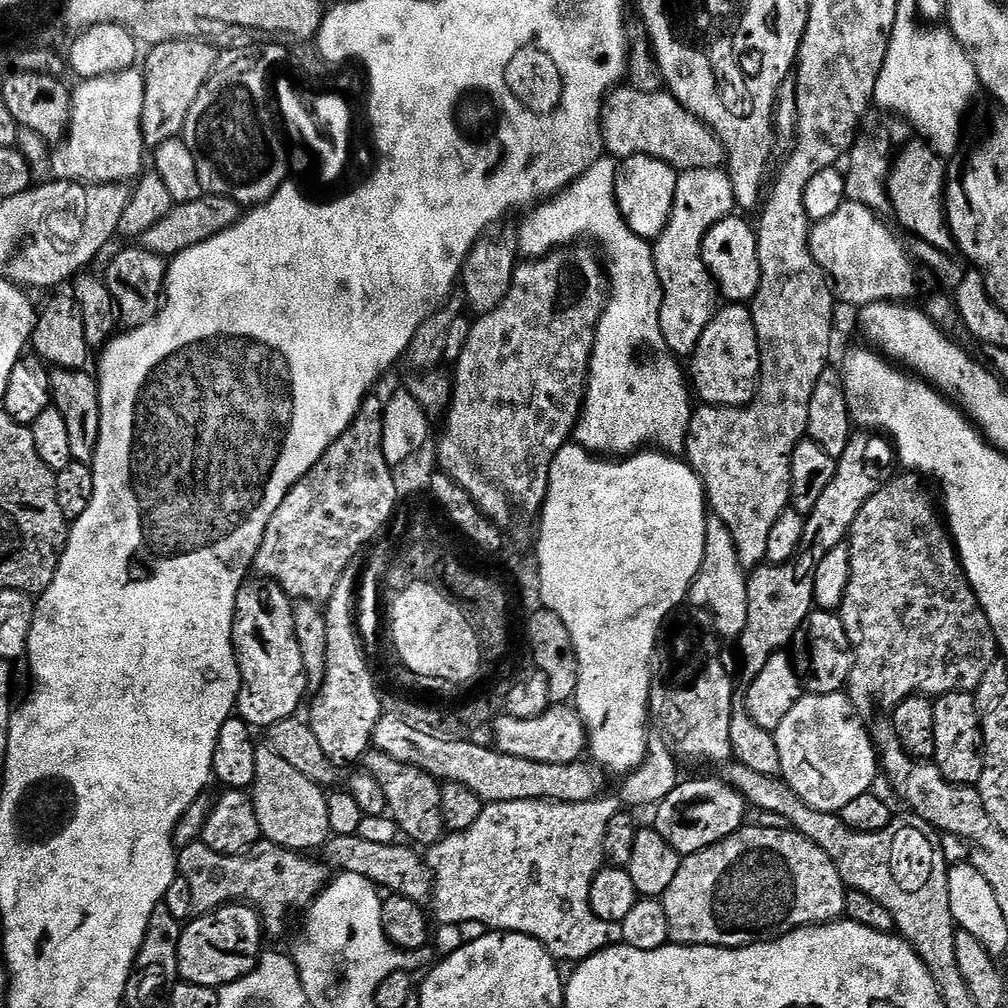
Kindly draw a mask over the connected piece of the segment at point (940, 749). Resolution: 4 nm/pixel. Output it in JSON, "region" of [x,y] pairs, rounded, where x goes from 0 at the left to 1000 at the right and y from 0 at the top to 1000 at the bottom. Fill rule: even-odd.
{"region":[[[940,687],[928,691],[927,704],[927,748],[924,753],[937,774],[957,780],[971,779],[976,763],[972,712],[968,709],[968,692],[962,687]]]}

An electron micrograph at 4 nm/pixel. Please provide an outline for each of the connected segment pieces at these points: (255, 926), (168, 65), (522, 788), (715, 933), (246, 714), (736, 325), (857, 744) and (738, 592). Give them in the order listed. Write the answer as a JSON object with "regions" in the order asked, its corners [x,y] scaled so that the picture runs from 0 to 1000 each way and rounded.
{"regions":[[[[244,896],[221,897],[203,909],[194,909],[182,918],[177,935],[178,971],[185,976],[220,981],[248,966],[260,947],[258,908]]],[[[170,40],[160,44],[150,45],[147,61],[141,63],[143,73],[143,104],[141,105],[141,133],[143,142],[148,148],[153,149],[161,145],[161,141],[176,138],[183,130],[183,122],[188,113],[188,105],[192,105],[192,97],[204,85],[211,71],[215,70],[215,49],[211,45],[203,44],[200,40]]],[[[381,708],[373,718],[367,738],[372,745],[414,762],[416,766],[422,766],[434,776],[455,778],[464,782],[480,798],[515,794],[546,794],[550,798],[572,798],[592,793],[596,789],[596,763],[582,753],[576,752],[564,758],[526,756],[524,752],[510,752],[508,748],[493,746],[491,741],[483,737],[471,738],[470,734],[463,732],[448,736],[438,735],[403,720],[390,708]]],[[[739,819],[727,829],[675,854],[673,868],[657,890],[659,913],[668,937],[699,937],[705,940],[739,940],[773,933],[789,921],[823,917],[837,909],[839,878],[827,855],[804,831],[785,821]]],[[[254,573],[249,577],[243,577],[238,581],[238,588],[234,594],[234,611],[230,614],[230,640],[234,646],[234,656],[238,662],[238,688],[234,690],[234,700],[232,703],[233,709],[245,716],[251,723],[264,724],[268,720],[272,720],[272,716],[280,716],[281,714],[289,714],[295,709],[294,706],[298,702],[298,697],[302,694],[302,687],[307,686],[306,668],[302,666],[300,661],[300,645],[296,645],[296,637],[292,629],[292,609],[290,608],[292,599],[291,596],[280,586],[277,581],[269,577],[263,577],[261,574]]],[[[726,300],[715,305],[706,314],[704,323],[696,331],[690,348],[685,354],[685,381],[689,392],[694,392],[699,402],[707,405],[736,405],[750,393],[750,383],[754,380],[754,344],[752,331],[748,327],[745,305],[734,300]]],[[[828,687],[822,690],[795,689],[794,695],[776,712],[776,720],[768,727],[774,757],[774,770],[778,777],[804,800],[813,806],[828,806],[830,808],[839,800],[839,796],[851,792],[854,788],[866,785],[865,777],[871,770],[871,747],[869,739],[860,721],[855,722],[849,715],[850,707],[837,687]]],[[[703,513],[700,526],[700,544],[696,560],[683,586],[682,598],[690,603],[704,605],[710,619],[709,626],[717,633],[731,634],[737,630],[743,615],[743,593],[741,570],[734,562],[728,538],[719,520],[710,513]]]]}

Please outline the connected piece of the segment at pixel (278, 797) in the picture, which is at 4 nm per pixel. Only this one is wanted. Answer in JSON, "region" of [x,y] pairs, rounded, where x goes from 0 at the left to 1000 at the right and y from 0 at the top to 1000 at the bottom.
{"region":[[[265,740],[254,743],[254,774],[249,780],[248,789],[251,802],[255,806],[259,830],[268,836],[306,847],[310,845],[309,841],[320,842],[329,832],[326,791],[322,783],[308,776],[304,768],[296,768],[292,760],[287,760],[280,752],[276,752],[276,748],[269,746]]]}

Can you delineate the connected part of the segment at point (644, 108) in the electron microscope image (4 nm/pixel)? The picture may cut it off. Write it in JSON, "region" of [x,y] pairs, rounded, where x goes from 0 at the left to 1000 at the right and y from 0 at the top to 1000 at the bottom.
{"region":[[[612,85],[603,92],[597,112],[597,143],[603,146],[608,156],[648,155],[675,171],[713,167],[719,162],[718,142],[701,123],[692,118],[685,109],[681,109],[662,89],[654,91],[634,91],[628,85]]]}

